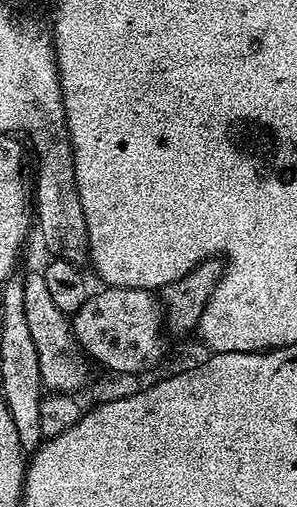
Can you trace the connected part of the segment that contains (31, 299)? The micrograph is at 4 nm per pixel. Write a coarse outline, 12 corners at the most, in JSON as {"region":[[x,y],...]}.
{"region":[[40,270],[25,275],[23,313],[42,384],[77,393],[90,364]]}

